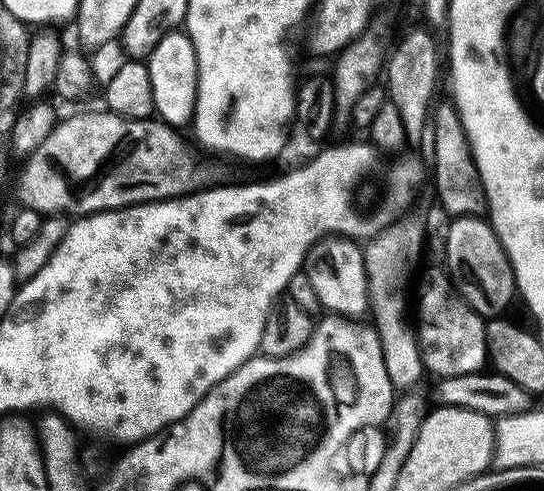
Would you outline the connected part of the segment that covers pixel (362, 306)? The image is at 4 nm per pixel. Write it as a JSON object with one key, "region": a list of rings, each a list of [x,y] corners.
{"region":[[[322,236],[309,247],[305,256],[303,272],[315,287],[322,307],[337,316],[350,320],[369,310],[369,289],[365,275],[365,256],[356,241],[340,236]]]}

